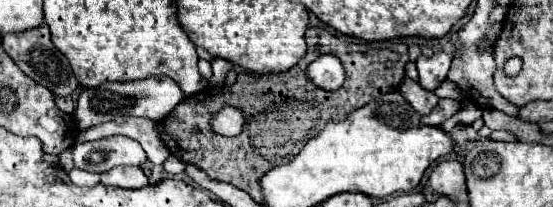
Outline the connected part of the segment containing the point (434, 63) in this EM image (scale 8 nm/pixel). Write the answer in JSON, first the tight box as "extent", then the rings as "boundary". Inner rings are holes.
{"extent":[415,52,451,90],"boundary":[[[435,52],[433,56],[419,56],[415,64],[419,70],[419,84],[427,90],[435,90],[447,78],[451,56],[445,52]]]}

